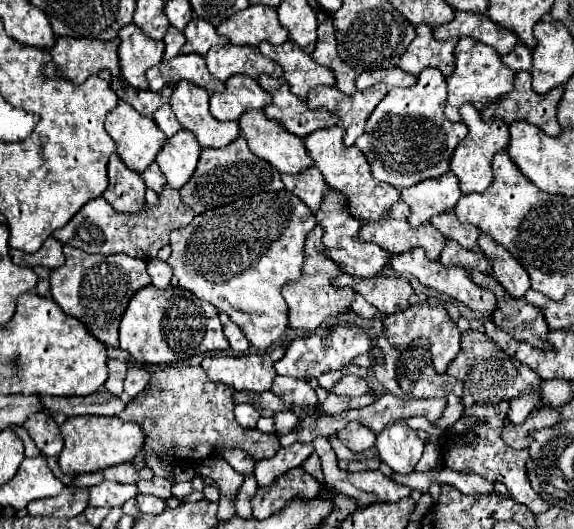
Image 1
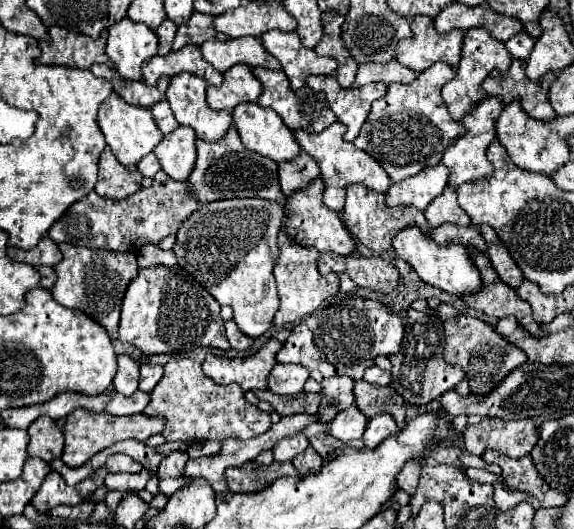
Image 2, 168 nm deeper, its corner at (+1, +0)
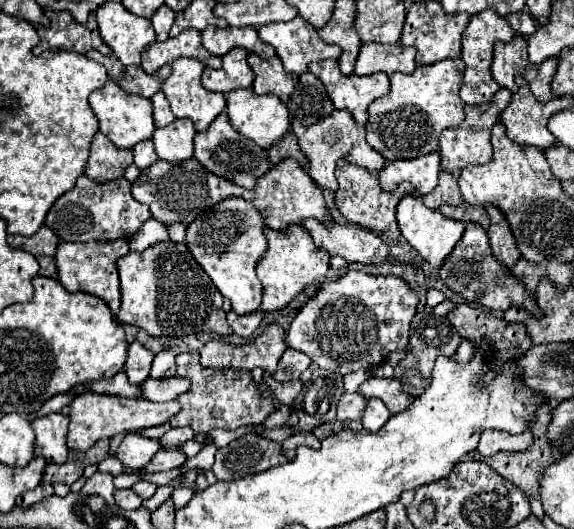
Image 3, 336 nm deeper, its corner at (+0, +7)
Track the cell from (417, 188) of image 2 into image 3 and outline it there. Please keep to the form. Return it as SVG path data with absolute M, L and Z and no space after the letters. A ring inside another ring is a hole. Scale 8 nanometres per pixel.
M428 153L416 159L396 159L388 161L384 169L378 173L380 187L384 191L392 191L400 181L408 179L420 195L430 193L438 183L440 173L440 155Z

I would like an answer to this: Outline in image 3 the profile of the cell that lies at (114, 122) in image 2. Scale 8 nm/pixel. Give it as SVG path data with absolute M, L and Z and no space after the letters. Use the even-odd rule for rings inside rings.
M108 79L102 89L96 89L90 95L90 107L92 107L94 115L100 121L100 131L120 149L130 149L138 141L150 139L154 129L156 129L154 119L152 119L152 101L144 99L140 95L126 93L112 79Z

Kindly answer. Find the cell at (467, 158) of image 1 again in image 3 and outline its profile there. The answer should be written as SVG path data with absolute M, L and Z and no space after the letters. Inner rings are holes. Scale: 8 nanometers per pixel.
M500 89L490 103L484 105L466 105L466 119L454 127L454 129L444 129L444 133L440 133L440 145L438 145L438 153L440 153L440 167L444 171L454 171L454 169L464 169L472 163L488 163L492 159L492 145L490 145L490 129L492 125L498 121L500 113L508 107L512 93L508 89Z

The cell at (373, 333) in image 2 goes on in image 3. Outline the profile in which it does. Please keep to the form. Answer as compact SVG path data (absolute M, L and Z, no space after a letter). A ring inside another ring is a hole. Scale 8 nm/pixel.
M352 269L334 281L322 283L316 295L302 305L286 333L286 343L308 353L326 371L346 375L358 369L372 369L384 363L388 353L402 351L408 345L416 307L418 293L400 277L366 275Z

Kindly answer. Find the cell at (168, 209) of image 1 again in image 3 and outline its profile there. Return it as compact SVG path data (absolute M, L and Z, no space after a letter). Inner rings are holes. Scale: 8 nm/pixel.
M80 175L76 185L62 197L58 197L50 207L44 225L56 231L62 241L114 241L130 239L150 217L152 213L148 211L148 207L132 199L130 183L124 177L108 183L94 183L86 175Z

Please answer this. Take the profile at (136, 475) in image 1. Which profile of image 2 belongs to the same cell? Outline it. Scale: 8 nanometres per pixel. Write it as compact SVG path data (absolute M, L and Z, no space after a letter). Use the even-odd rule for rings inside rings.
M113 454L107 458L105 462L105 468L107 472L111 474L117 474L117 472L131 472L131 474L137 474L143 470L143 466L139 462L135 462L133 458L129 458L127 454Z

